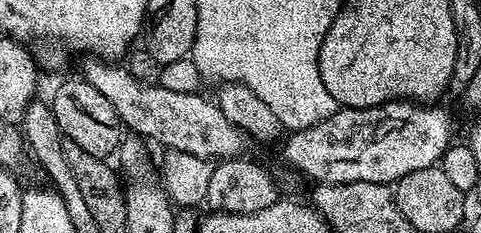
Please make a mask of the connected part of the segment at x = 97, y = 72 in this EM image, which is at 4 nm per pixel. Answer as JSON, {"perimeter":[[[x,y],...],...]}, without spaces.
{"perimeter":[[[89,59],[85,65],[83,80],[91,83],[95,91],[111,99],[115,115],[119,115],[122,126],[130,134],[150,142],[158,141],[166,150],[186,152],[205,161],[220,163],[226,159],[237,159],[245,149],[246,134],[223,115],[216,100],[205,98],[201,93],[181,94],[167,91],[162,85],[144,85],[131,79],[128,68],[104,59]]]}

